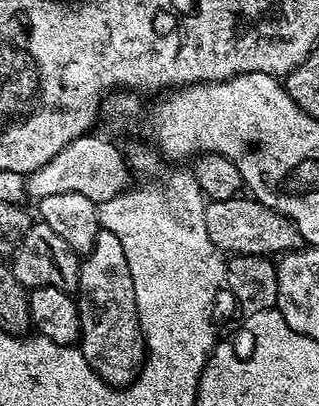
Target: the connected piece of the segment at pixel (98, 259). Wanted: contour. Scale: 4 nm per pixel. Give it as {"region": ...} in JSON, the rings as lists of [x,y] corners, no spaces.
{"region":[[[100,229],[97,233],[97,241],[93,241],[91,252],[82,256],[79,265],[77,302],[81,317],[81,333],[77,344],[79,352],[105,382],[116,389],[126,387],[128,383],[134,381],[135,376],[143,368],[145,348],[143,330],[139,328],[139,310],[133,285],[133,273],[129,269],[129,261],[125,261],[125,245],[113,233]]]}

